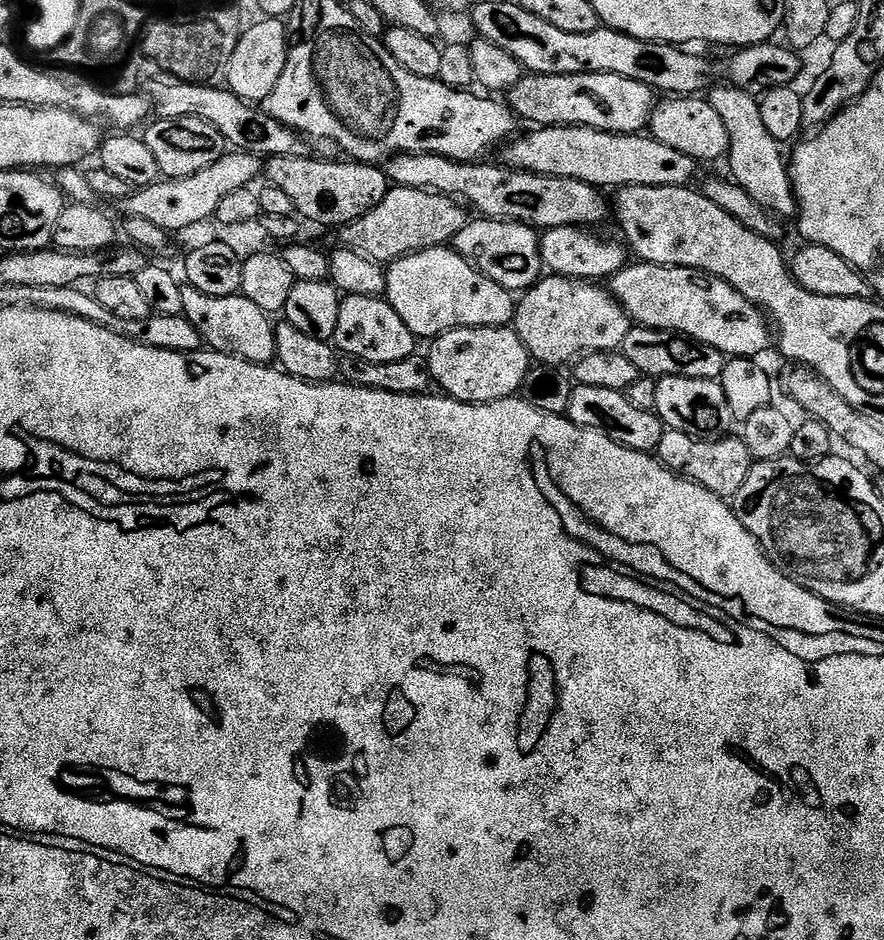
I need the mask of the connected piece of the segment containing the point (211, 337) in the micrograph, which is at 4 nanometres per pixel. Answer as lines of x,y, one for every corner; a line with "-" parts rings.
191,286
182,287
184,317
194,322
194,330
202,334
205,345
211,351
225,352
255,364
271,365
276,360
276,330
269,313
264,312
243,294
235,296
211,296

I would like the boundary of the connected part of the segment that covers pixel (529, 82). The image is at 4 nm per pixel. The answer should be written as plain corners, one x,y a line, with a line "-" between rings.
525,74
508,89
506,104
521,121
529,120
532,126
577,124
603,132
640,134
647,129
652,116
652,96
654,90
650,86
618,74

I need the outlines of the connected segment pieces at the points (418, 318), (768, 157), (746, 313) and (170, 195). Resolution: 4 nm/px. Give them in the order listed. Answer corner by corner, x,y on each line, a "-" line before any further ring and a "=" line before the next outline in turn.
451,246
412,252
391,261
386,271
387,302
417,338
435,338
455,328
502,328
515,321
517,301
513,293
498,286
=
727,82
713,87
707,93
706,99
714,106
714,110
718,110
718,115
726,124
728,135
726,163
732,171
731,179
738,186
742,186
742,190
746,190
746,194
750,194
750,198
754,198
758,206
762,206
773,216
795,217
798,209
796,195
792,193
790,168
786,163
785,153
784,156
780,153
783,152
782,145
774,138
770,138
770,133
766,131
766,125
762,122
759,99
752,92
744,92
=
632,262
611,277
610,291
637,325
667,332
681,332
683,336
710,342
710,346
722,350
725,357
756,358
761,355
759,352
764,352
768,348
770,324
765,313
742,294
738,294
738,290
734,290
727,282
710,276
707,272
698,272
695,268
665,268
662,264
=
228,150
222,158
218,158
218,162
198,170
196,174
173,180
161,178
150,186
135,189
123,201
125,213
134,218
146,218
151,225
169,234
184,232
203,220
211,221
218,210
218,202
222,202
226,194
255,185
259,176
262,176
261,157
249,152

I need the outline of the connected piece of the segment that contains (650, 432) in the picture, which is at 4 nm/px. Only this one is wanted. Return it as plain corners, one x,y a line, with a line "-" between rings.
576,384
570,394
570,406
566,415
578,426
599,428
614,442
618,442
630,450
649,454
655,453
658,442
662,442
662,434
666,430
655,411
642,410
639,406
633,406
630,398
626,398
623,392
602,386

